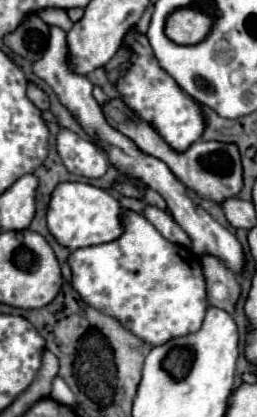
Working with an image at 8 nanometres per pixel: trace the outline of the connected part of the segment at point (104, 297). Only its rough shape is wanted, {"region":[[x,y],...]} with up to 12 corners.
{"region":[[124,209],[74,289],[150,345],[198,331],[198,255]]}

